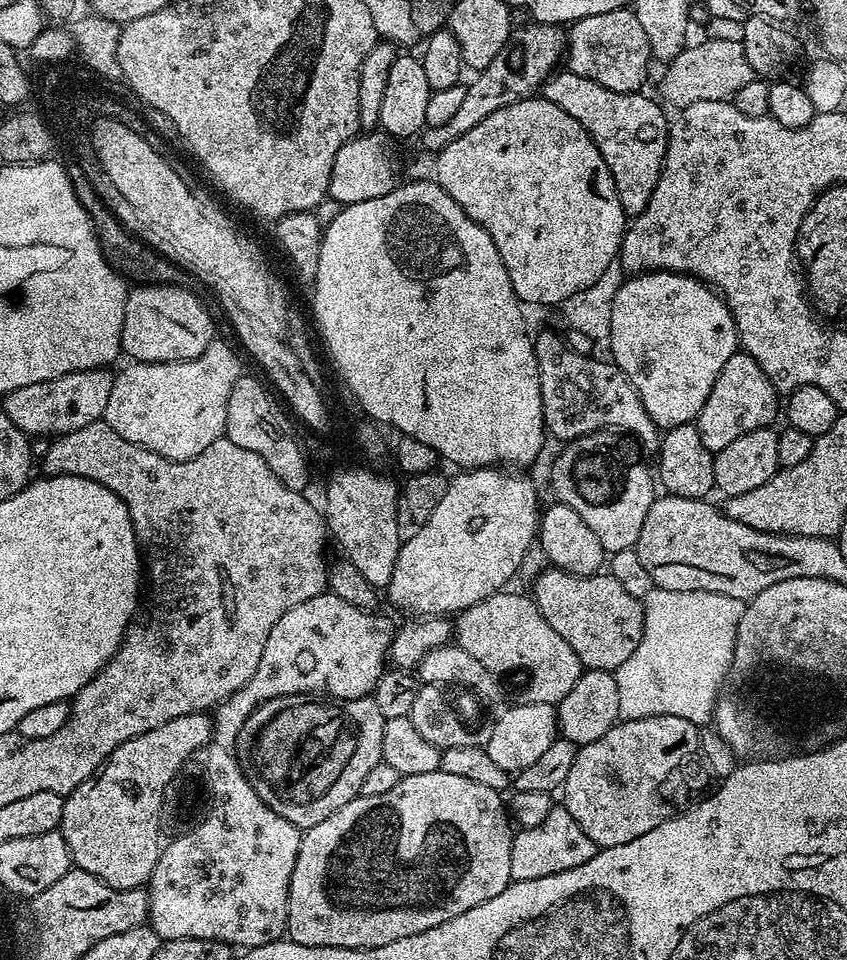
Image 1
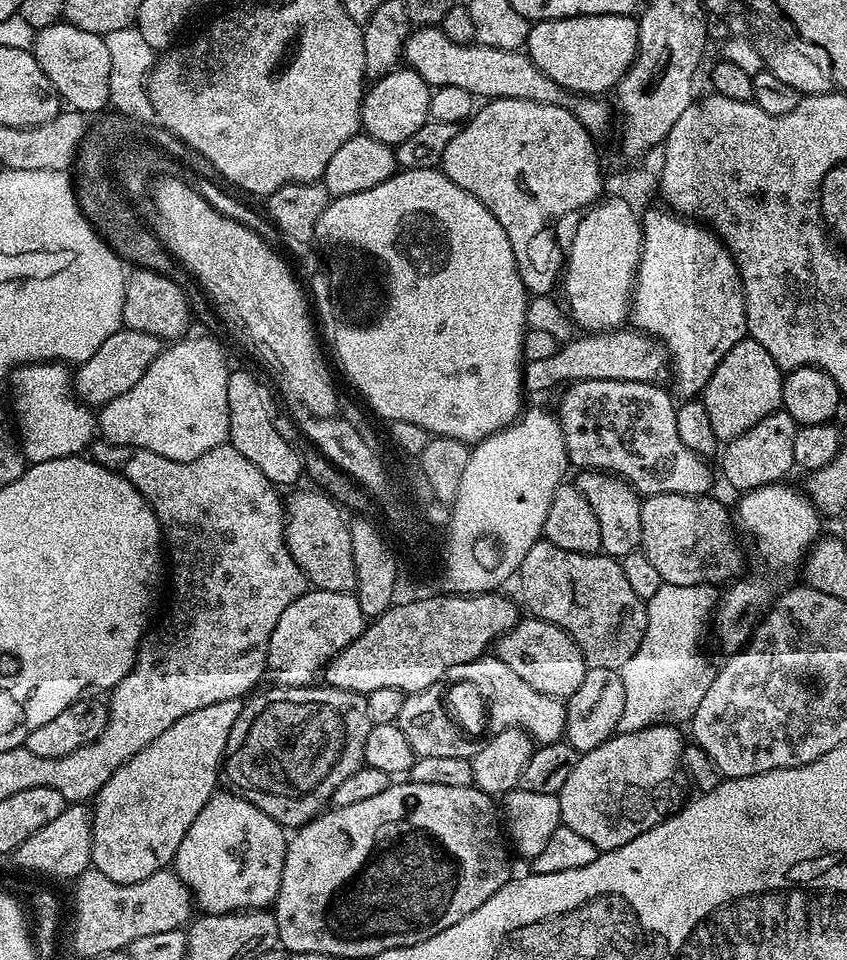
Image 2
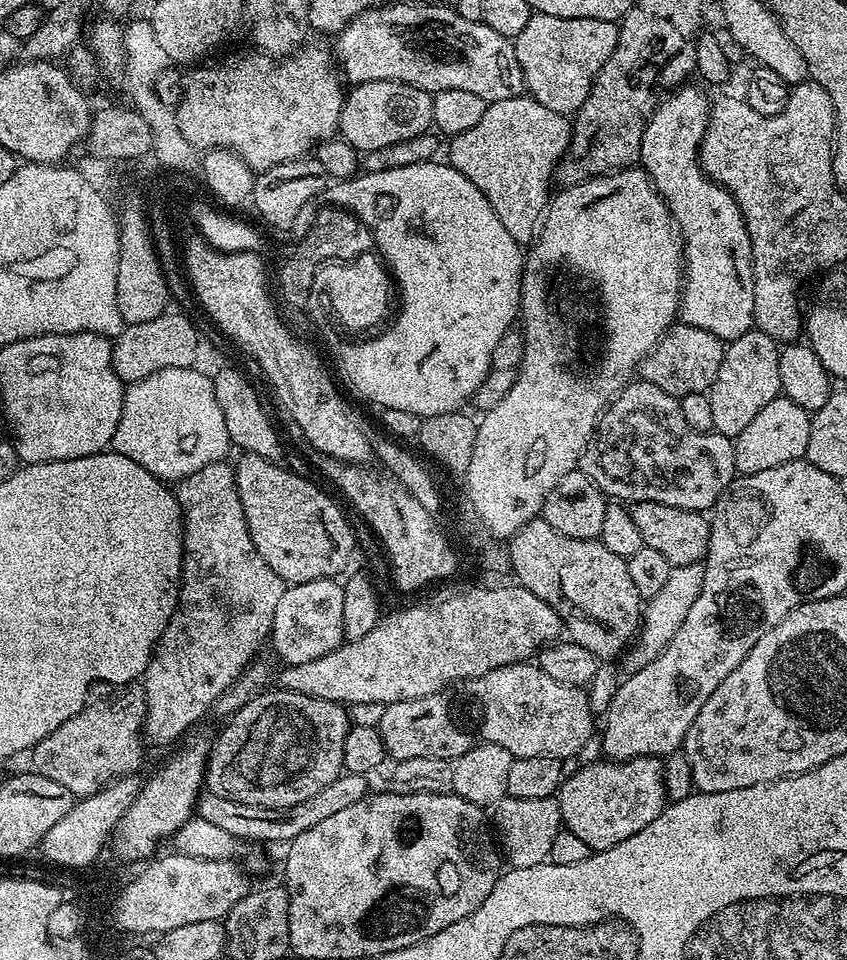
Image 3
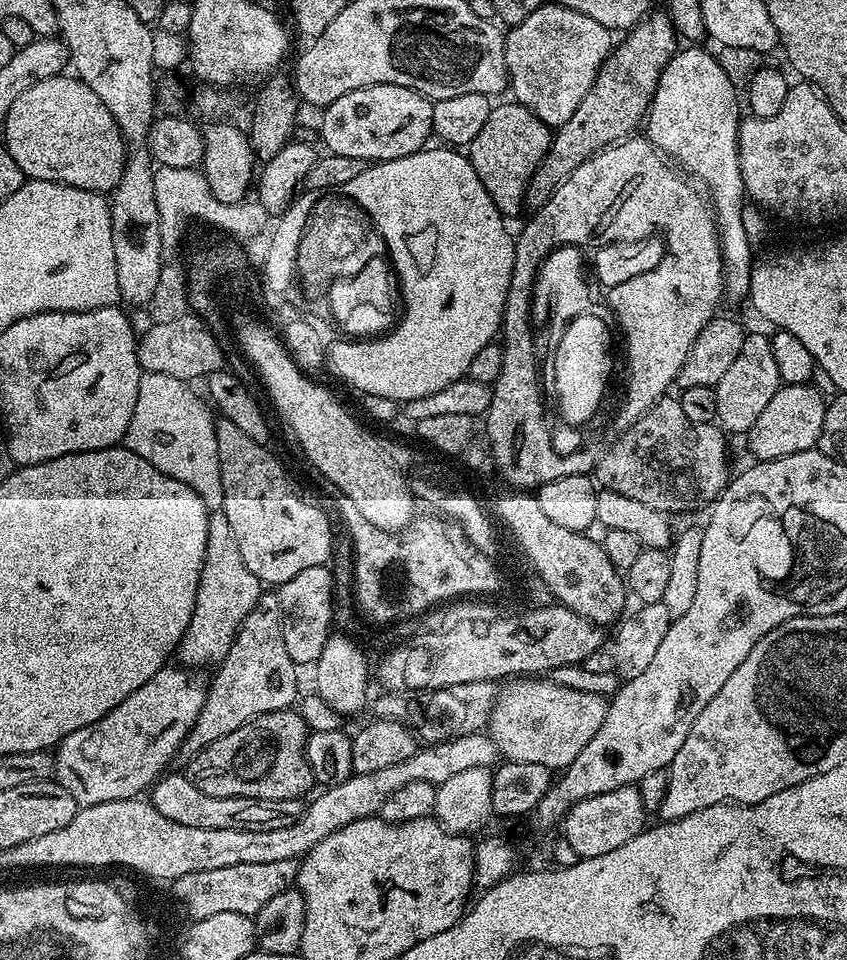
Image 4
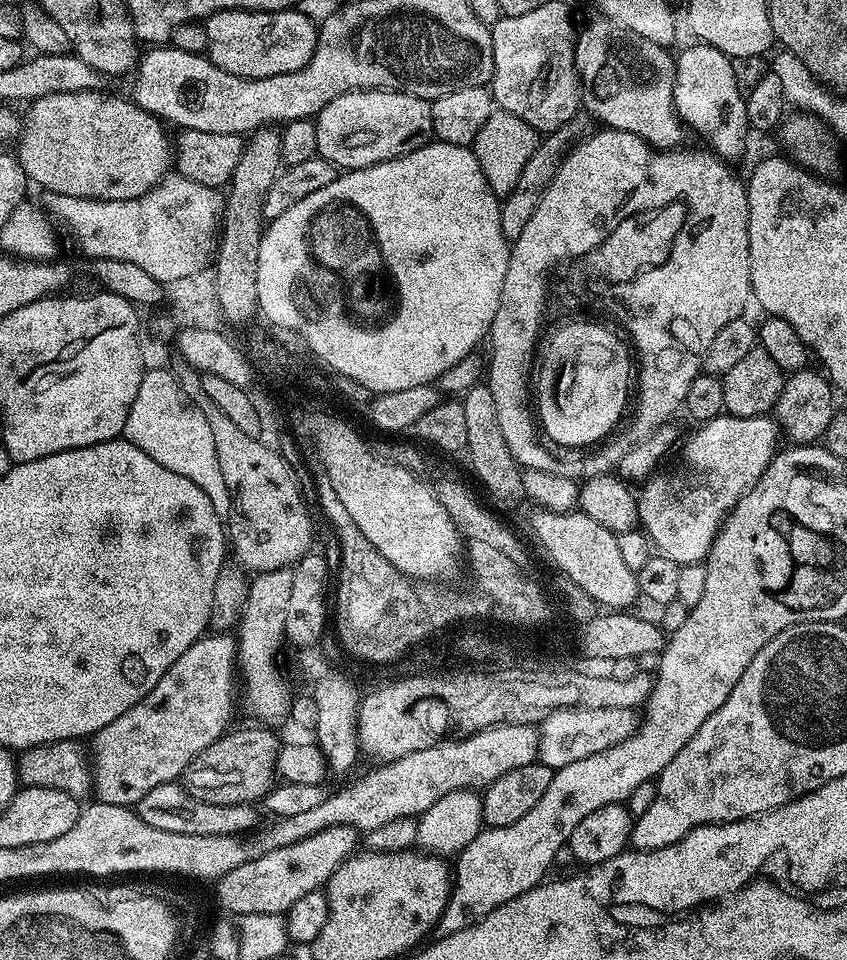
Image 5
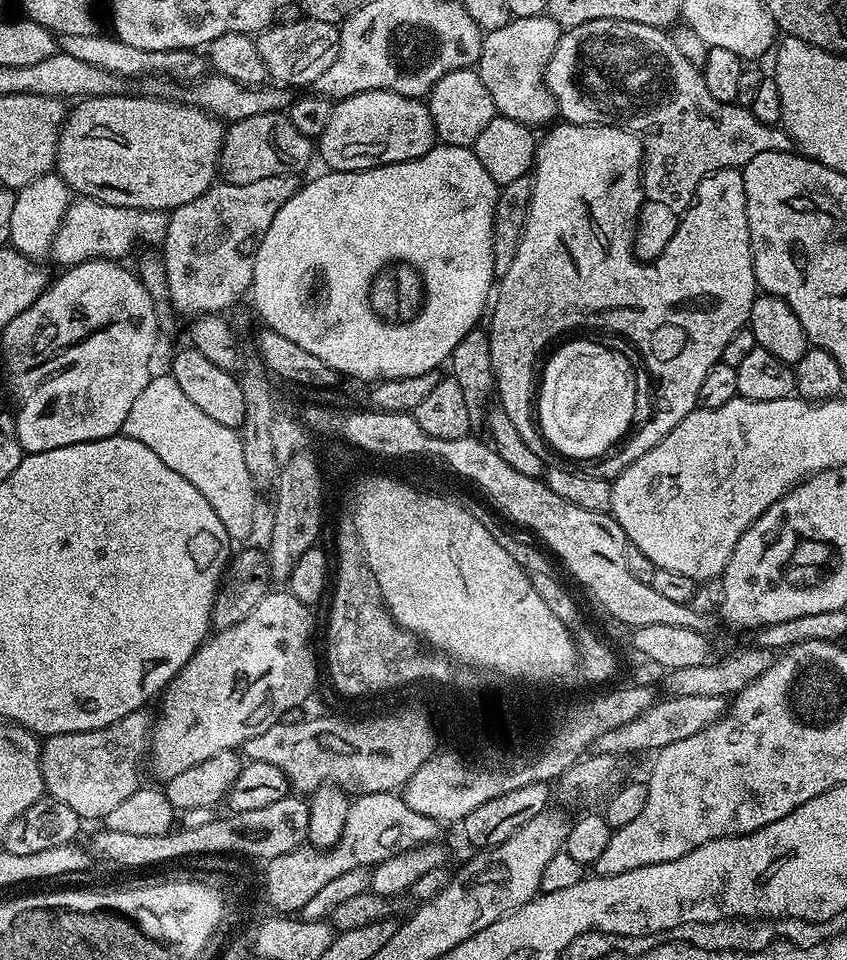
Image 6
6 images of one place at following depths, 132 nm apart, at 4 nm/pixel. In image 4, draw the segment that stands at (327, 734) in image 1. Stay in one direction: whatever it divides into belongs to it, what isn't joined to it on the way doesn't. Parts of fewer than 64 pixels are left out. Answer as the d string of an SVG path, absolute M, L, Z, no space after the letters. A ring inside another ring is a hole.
M296 710L267 712L246 726L238 726L234 734L210 742L193 760L187 761L186 775L202 794L214 794L214 798L274 798L303 797L304 791L314 784L312 767L308 765L308 737L310 724Z

